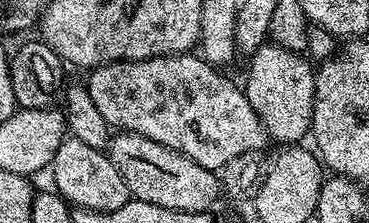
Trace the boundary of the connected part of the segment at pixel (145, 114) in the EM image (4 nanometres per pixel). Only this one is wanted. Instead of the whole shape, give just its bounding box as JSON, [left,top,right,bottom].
[88,52,268,171]

